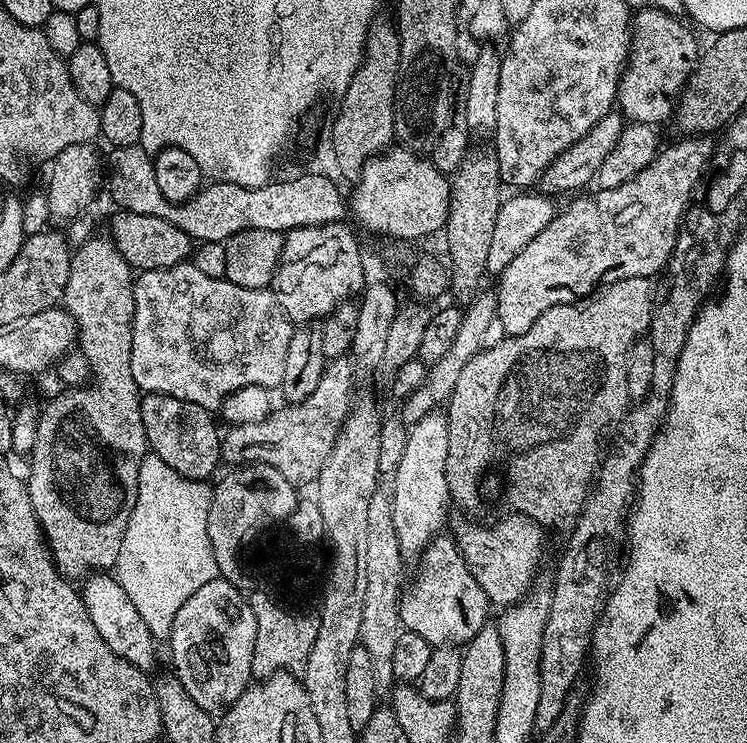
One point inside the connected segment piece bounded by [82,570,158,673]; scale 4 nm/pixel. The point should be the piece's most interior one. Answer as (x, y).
(116, 618)

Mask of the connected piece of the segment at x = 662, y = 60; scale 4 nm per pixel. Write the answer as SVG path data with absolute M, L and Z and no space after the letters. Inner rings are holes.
M653 8L639 9L633 15L632 49L616 91L619 111L629 121L660 126L663 120L673 119L680 95L702 53L702 45L691 30L683 19Z

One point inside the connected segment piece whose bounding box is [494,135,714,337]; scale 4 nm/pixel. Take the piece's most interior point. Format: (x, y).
(631, 231)

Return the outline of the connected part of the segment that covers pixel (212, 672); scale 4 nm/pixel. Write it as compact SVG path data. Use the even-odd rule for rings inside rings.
M217 578L206 582L202 590L182 602L170 637L174 675L190 690L190 698L202 710L223 714L249 688L253 679L255 633L254 614L245 593L229 580Z

